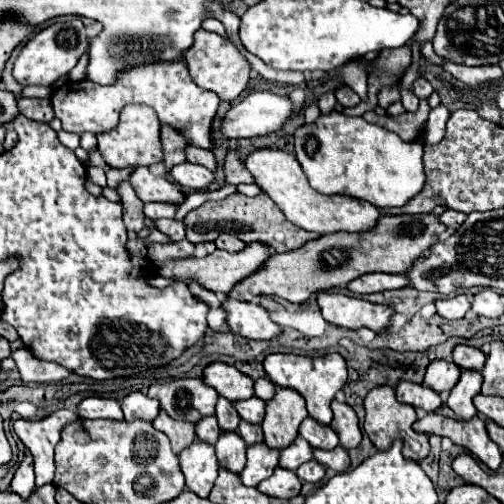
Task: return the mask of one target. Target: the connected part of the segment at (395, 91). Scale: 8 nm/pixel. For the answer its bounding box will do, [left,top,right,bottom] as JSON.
[378,87,400,109]

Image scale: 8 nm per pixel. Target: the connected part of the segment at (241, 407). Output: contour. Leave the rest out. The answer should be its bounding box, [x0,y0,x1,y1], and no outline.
[234,397,266,423]

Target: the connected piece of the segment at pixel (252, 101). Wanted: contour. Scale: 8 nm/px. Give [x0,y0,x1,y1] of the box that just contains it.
[220,91,292,139]

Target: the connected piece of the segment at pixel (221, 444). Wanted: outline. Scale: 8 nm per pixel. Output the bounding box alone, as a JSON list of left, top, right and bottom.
[216,431,246,473]

